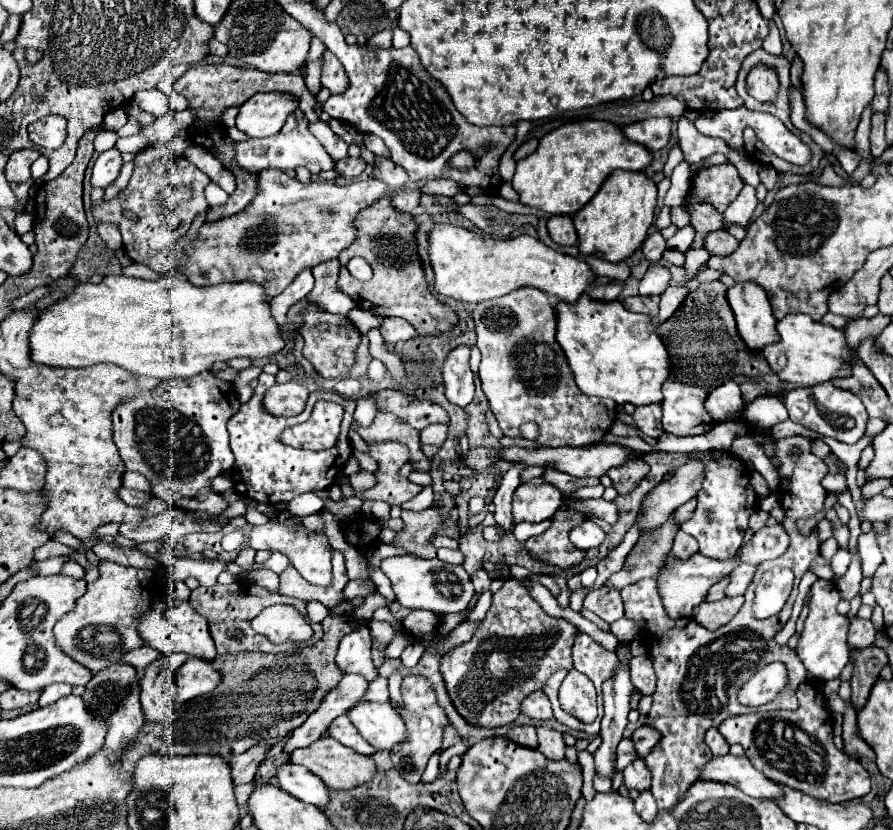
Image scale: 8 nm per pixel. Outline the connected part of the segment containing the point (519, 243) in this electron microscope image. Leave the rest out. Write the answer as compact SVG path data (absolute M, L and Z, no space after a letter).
M437 222L429 230L427 238L427 250L435 274L435 292L459 302L479 304L483 300L505 296L525 284L541 288L547 294L555 294L559 300L575 302L595 278L581 258L557 252L527 234L495 240L451 222Z

